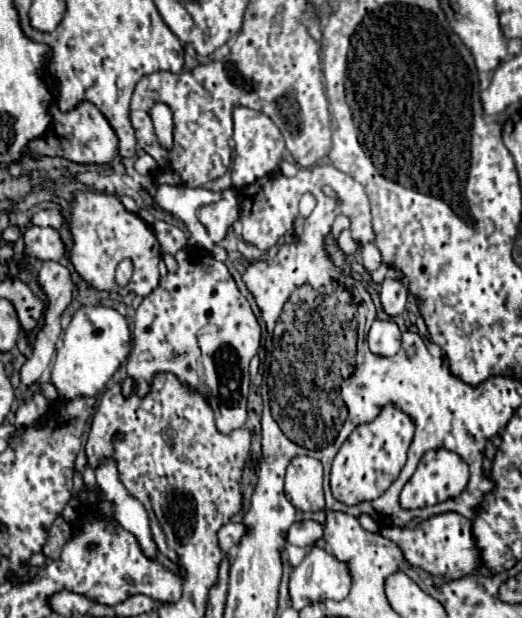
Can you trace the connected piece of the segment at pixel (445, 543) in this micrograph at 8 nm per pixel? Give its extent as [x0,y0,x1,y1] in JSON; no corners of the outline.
[380,512,478,580]

